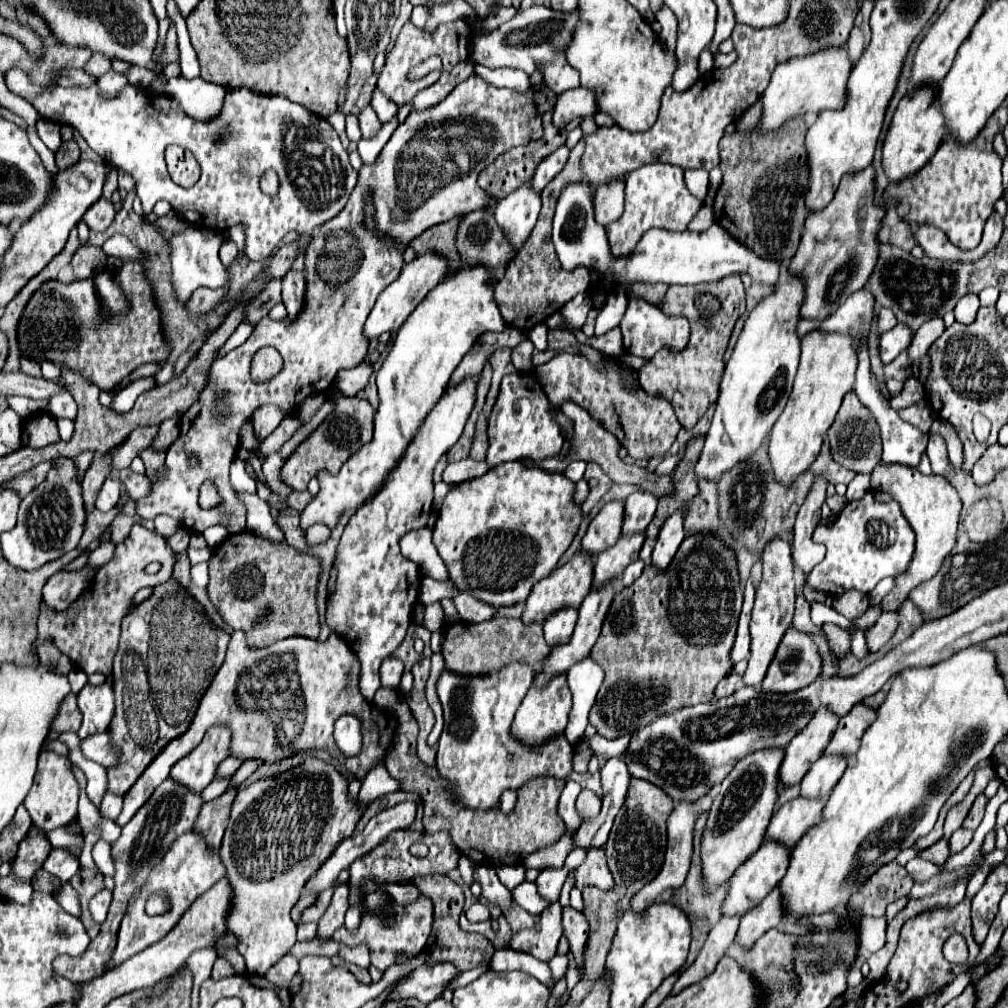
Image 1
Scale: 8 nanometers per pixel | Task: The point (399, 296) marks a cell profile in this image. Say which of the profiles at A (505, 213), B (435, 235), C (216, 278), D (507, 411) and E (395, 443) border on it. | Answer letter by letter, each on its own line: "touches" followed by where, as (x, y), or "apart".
A: apart
B: touches (441, 254)
C: apart
D: apart
E: touches (420, 302)

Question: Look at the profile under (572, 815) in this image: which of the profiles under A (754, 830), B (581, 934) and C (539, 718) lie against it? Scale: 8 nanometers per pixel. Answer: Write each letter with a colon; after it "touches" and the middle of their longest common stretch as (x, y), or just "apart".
A: apart
B: apart
C: apart

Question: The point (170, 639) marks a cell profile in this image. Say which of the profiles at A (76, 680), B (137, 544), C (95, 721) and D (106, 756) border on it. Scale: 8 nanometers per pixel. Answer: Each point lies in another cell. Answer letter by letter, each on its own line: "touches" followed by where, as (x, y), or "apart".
A: apart
B: touches (118, 641)
C: touches (114, 706)
D: touches (117, 746)

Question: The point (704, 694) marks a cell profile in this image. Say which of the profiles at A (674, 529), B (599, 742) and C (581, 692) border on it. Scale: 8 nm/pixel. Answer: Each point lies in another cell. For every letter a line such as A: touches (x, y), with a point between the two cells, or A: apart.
A: touches (671, 559)
B: touches (613, 737)
C: touches (600, 686)

